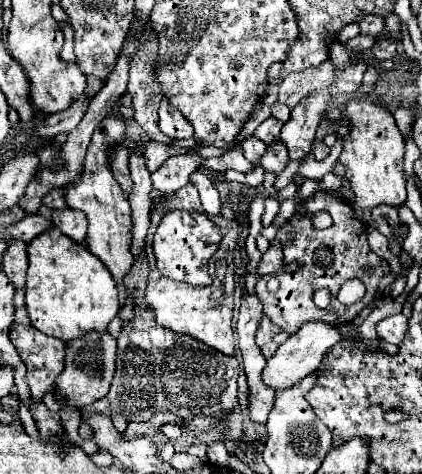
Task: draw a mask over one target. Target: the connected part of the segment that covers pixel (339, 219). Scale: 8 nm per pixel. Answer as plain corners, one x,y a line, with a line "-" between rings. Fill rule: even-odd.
317,190
309,198
301,200
297,206
299,208
297,208
295,216
289,222
285,222
277,232
277,240
283,246
285,262
297,262
299,264
297,270
287,272
287,274
277,274
277,280
279,280
277,292
261,292
261,288
263,288
261,280
255,286
259,298
263,298
263,310
267,314
267,318
287,334
297,332
299,326
307,320
323,320
323,322
331,322
335,326
339,326
343,322
351,322
365,306
369,306
375,300
375,292
377,292
381,276
389,274
389,270
391,270
389,262
383,260
381,256
377,256
369,248
367,226
355,216
353,206
345,198
333,196
329,190
-
317,210
329,212
333,218
333,226
329,226
325,230
313,230
311,216
-
293,230
295,230
295,240
289,240
289,234
-
349,278
363,280
363,284
367,286
367,292
359,302
345,306
337,300
337,292
339,292
341,284
-
319,288
327,288
331,292
331,304
327,310
321,310
313,304
313,292

